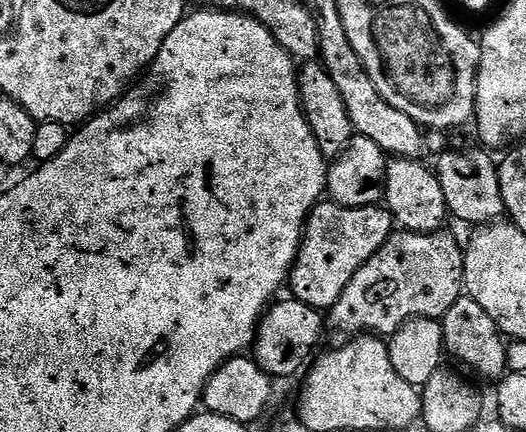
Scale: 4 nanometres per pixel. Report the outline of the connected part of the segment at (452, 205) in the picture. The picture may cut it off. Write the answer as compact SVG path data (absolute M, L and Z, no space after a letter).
M447 148L446 152L437 158L436 172L440 179L440 187L444 187L444 199L451 218L463 221L469 227L488 225L499 220L506 213L506 204L500 191L497 160L493 161L491 154L485 148L454 149Z

